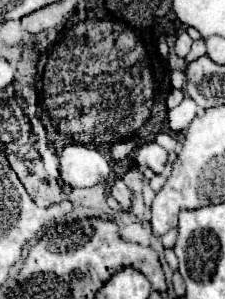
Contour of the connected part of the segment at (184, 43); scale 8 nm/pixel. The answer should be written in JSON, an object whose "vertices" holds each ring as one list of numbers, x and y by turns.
{"vertices":[[182,32,182,34,178,36,178,40,176,40,174,50,176,50,176,54,178,54,180,58,186,58,188,52,190,52,190,48,192,48,192,38,188,36,188,32]]}

